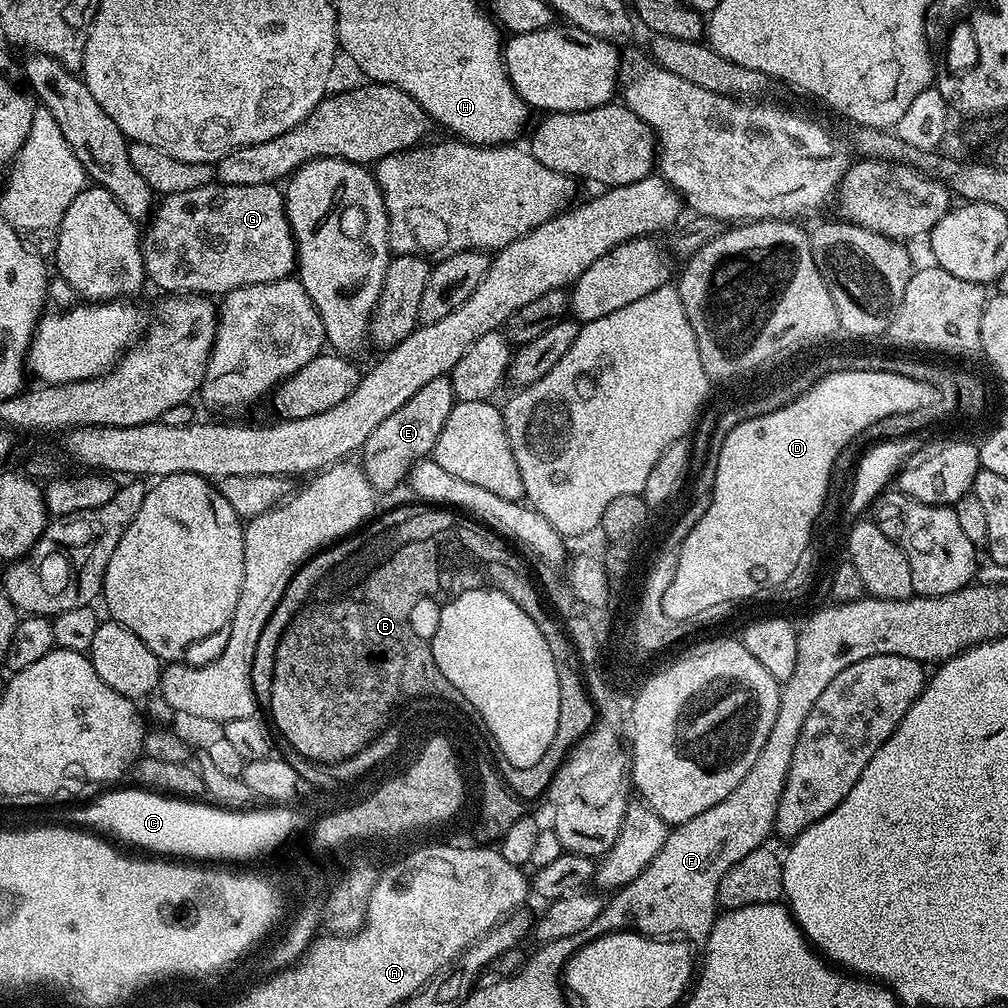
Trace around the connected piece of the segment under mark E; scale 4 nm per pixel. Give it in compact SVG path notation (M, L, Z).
M439 376L434 378L434 382L426 382L410 402L398 406L398 410L394 410L394 414L390 414L390 418L377 426L370 438L366 438L362 467L377 493L384 494L399 484L403 485L412 467L435 449L438 434L442 426L446 426L446 418L455 403L457 398L452 393L451 379Z

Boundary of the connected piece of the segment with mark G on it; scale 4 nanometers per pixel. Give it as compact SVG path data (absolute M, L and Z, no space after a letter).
M213 182L202 186L198 190L182 190L182 194L170 194L163 197L155 205L150 216L148 232L143 233L140 249L144 259L144 274L149 281L152 280L161 288L164 294L199 294L209 298L223 297L224 293L232 292L236 288L241 288L247 284L261 284L262 282L274 282L275 280L287 280L297 271L296 266L296 243L292 237L292 227L288 221L288 216L284 213L284 194L276 184L263 184L262 186L230 186Z

